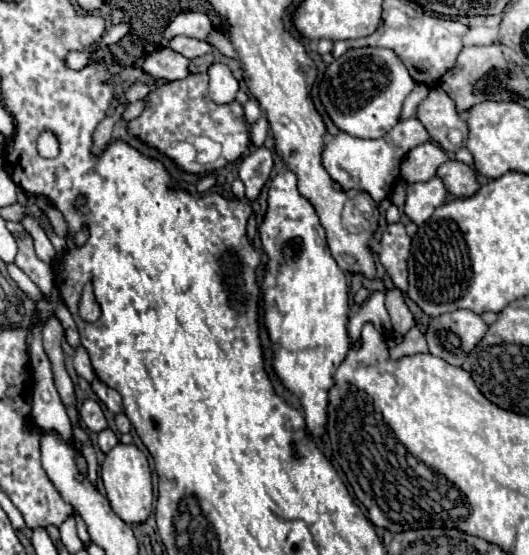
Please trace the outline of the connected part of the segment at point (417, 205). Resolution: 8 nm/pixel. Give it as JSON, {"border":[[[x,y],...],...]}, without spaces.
{"border":[[[439,176],[417,182],[417,184],[405,184],[407,188],[407,202],[405,202],[405,214],[415,222],[423,224],[429,220],[433,210],[441,206],[447,198],[447,188]]]}

